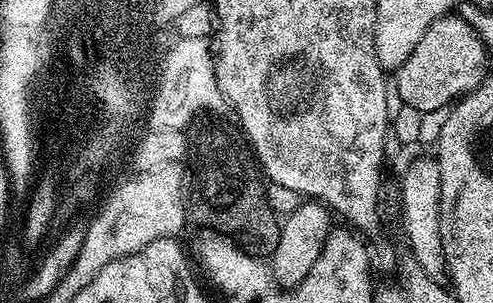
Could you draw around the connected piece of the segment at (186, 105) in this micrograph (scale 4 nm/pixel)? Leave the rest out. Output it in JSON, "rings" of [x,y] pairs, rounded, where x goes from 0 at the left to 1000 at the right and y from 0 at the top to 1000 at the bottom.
{"rings":[[[373,122],[357,139],[357,149],[333,182],[331,205],[323,215],[323,257],[316,261],[314,294],[310,290],[310,304],[304,310],[302,353],[331,360],[331,393],[302,386],[302,393],[318,393],[318,406],[302,406],[304,422],[314,432],[377,429],[379,409],[402,373],[412,373],[418,360],[454,356],[456,347],[452,304],[444,297],[444,277],[436,257],[436,195],[430,152],[410,122]]]}

